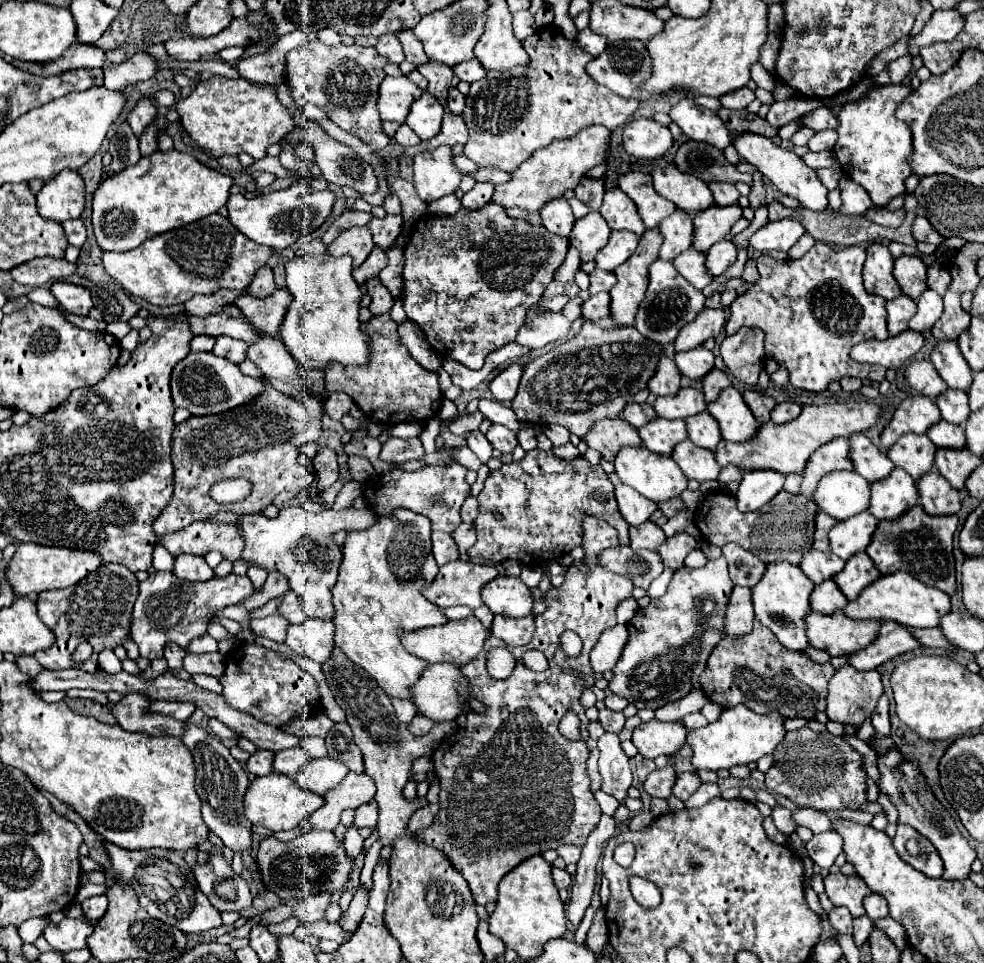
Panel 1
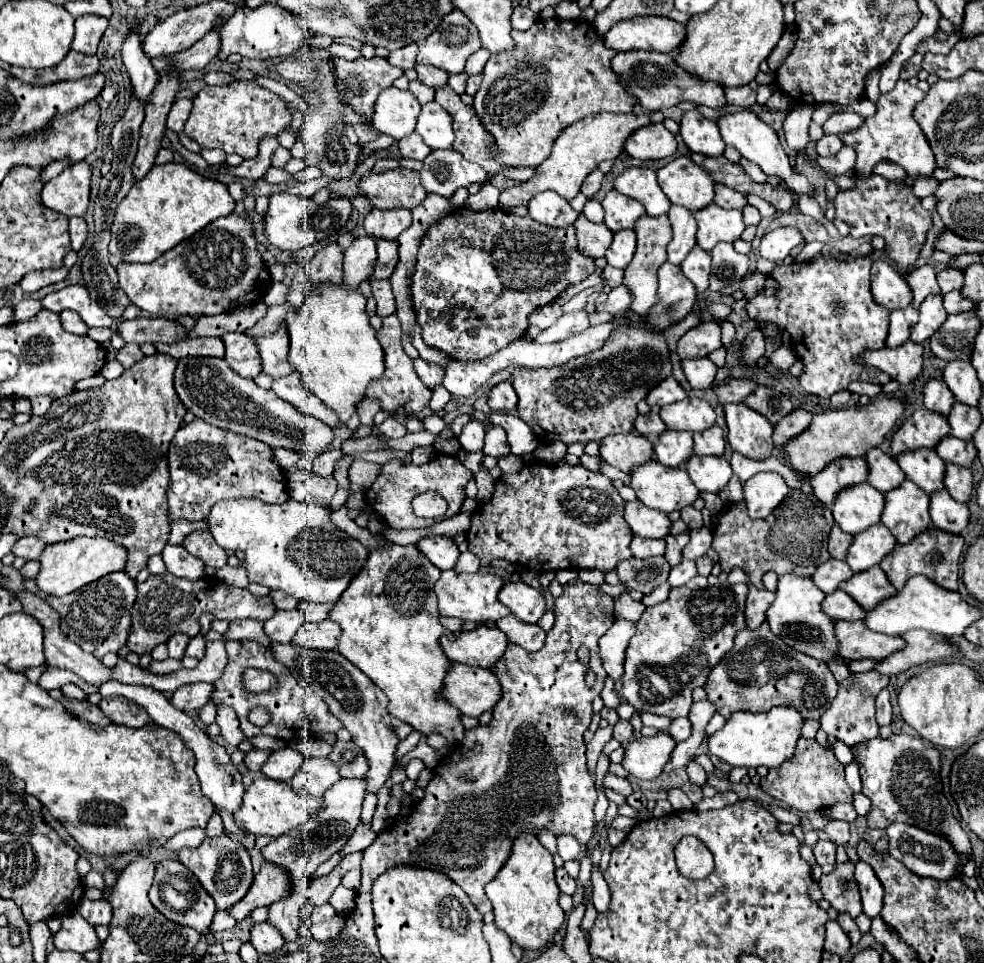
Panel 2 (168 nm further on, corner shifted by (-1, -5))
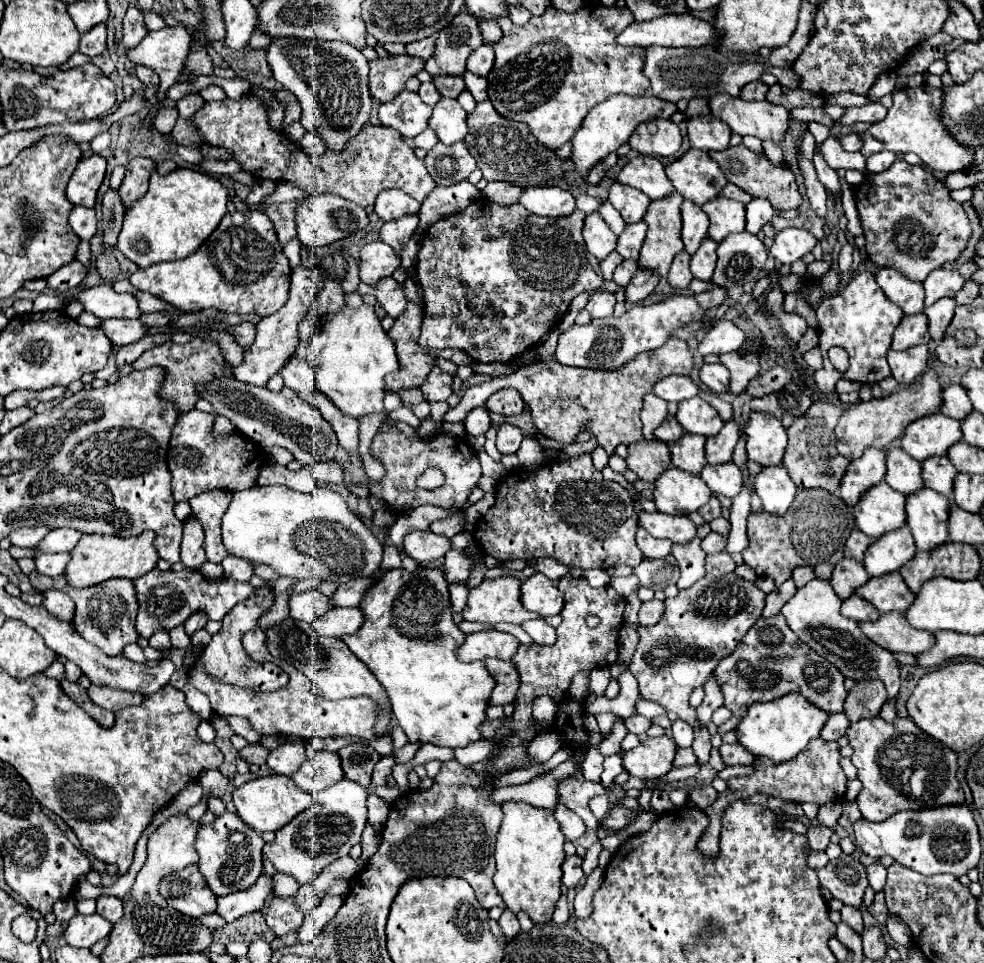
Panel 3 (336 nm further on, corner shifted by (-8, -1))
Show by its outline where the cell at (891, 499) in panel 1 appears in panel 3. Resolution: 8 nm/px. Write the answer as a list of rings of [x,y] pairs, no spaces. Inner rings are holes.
[[[930,488],[906,496],[906,526],[918,550],[932,550],[948,540],[950,500]]]

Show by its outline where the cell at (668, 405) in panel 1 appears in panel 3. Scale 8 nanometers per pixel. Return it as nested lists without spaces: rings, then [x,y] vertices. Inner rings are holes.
[[[700,396],[688,398],[684,402],[678,402],[678,412],[676,420],[684,430],[690,434],[700,434],[700,436],[714,436],[722,428],[722,418],[718,412]]]

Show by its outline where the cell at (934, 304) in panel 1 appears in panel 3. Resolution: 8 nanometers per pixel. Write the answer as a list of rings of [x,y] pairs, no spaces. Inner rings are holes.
[[[940,298],[936,304],[924,308],[924,314],[928,316],[928,332],[932,340],[942,340],[944,330],[948,328],[952,316],[954,316],[954,300],[952,298]]]

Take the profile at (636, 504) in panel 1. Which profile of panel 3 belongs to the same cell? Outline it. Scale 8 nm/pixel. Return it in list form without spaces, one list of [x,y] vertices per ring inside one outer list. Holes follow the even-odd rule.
[[[638,512],[638,524],[650,532],[654,538],[668,538],[672,542],[688,542],[692,540],[692,536],[696,536],[696,526],[694,522],[684,516],[672,516],[672,514],[664,514],[664,512]]]

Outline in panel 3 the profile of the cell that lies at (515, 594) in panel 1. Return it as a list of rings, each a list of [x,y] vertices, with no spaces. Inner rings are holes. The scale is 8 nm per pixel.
[[[534,572],[520,586],[520,602],[526,610],[540,614],[542,618],[560,614],[564,606],[564,598],[556,584],[548,580],[544,574]]]

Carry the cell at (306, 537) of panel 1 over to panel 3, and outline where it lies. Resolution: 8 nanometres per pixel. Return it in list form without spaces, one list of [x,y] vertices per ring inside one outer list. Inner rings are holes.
[[[260,486],[244,492],[234,492],[232,502],[222,518],[222,540],[230,554],[268,564],[278,576],[296,580],[330,580],[346,584],[352,578],[368,578],[380,570],[382,544],[362,524],[362,520],[348,510],[348,504],[340,492],[326,492],[332,488],[316,488],[310,494],[290,490],[286,486]]]

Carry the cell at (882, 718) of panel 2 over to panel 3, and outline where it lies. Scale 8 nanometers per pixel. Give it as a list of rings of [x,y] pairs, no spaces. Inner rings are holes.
[[[814,578],[806,586],[796,590],[796,594],[784,604],[782,614],[784,614],[790,630],[804,644],[808,644],[818,656],[824,656],[828,662],[834,662],[836,668],[840,668],[840,672],[844,676],[848,676],[852,680],[882,678],[886,692],[888,692],[888,700],[894,700],[898,694],[898,688],[900,688],[898,662],[894,660],[894,656],[888,650],[876,648],[876,644],[872,644],[872,640],[868,640],[860,632],[856,620],[844,618],[840,614],[840,604],[842,604],[842,600],[830,588],[830,582]]]

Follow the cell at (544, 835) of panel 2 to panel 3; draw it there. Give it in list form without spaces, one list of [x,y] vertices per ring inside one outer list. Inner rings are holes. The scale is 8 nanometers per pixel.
[[[538,776],[528,784],[518,784],[518,786],[504,786],[506,802],[526,802],[534,808],[540,810],[556,810],[556,778],[548,776]]]

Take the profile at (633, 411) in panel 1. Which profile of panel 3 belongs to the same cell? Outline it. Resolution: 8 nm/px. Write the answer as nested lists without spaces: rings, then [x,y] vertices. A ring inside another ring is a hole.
[[[668,416],[668,418],[656,428],[656,432],[654,432],[654,436],[656,436],[658,440],[662,440],[662,442],[674,442],[674,440],[678,440],[682,434],[684,434],[684,430],[680,428],[680,424],[676,422],[674,416]]]

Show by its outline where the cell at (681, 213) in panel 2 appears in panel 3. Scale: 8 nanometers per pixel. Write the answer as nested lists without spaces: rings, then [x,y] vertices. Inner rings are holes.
[[[690,200],[682,202],[682,240],[684,250],[688,254],[694,254],[700,246],[700,242],[706,238],[708,232],[708,216],[702,212],[700,206],[692,204]]]

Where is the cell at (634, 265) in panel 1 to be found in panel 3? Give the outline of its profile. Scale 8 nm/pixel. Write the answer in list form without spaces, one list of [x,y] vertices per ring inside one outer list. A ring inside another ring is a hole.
[[[674,192],[664,200],[654,200],[644,214],[644,222],[648,224],[648,234],[640,250],[638,266],[644,270],[652,270],[658,276],[666,276],[672,264],[672,258],[684,248],[680,238],[682,218],[680,204],[682,196]]]

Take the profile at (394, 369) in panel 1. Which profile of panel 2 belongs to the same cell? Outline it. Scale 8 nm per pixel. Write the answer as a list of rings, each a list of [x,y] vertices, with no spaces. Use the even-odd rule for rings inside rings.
[[[387,316],[383,318],[383,326],[377,332],[377,338],[385,350],[385,374],[377,380],[371,380],[367,386],[367,396],[369,398],[379,398],[381,400],[381,408],[387,410],[389,414],[413,414],[417,410],[421,410],[429,398],[431,398],[431,390],[419,380],[419,376],[415,374],[413,368],[413,360],[405,354],[403,344],[401,344],[401,322],[397,320],[397,316]]]

